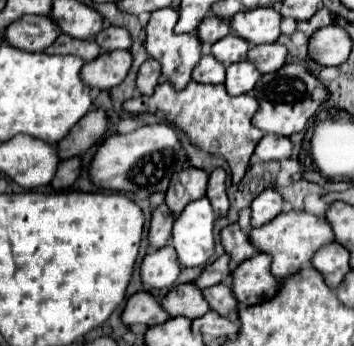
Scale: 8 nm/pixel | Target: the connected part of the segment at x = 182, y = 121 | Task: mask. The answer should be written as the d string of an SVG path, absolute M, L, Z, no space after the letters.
M164 80L156 86L152 96L134 96L122 104L126 112L132 114L164 114L166 120L178 128L182 128L190 142L204 152L224 156L230 170L232 170L232 182L238 184L248 166L250 166L250 156L254 154L254 148L258 146L260 138L264 136L262 130L254 128L250 124L252 116L258 112L258 100L254 100L252 94L242 94L242 96L230 96L224 88L224 84L198 84L190 82L186 90L174 90L174 86Z

